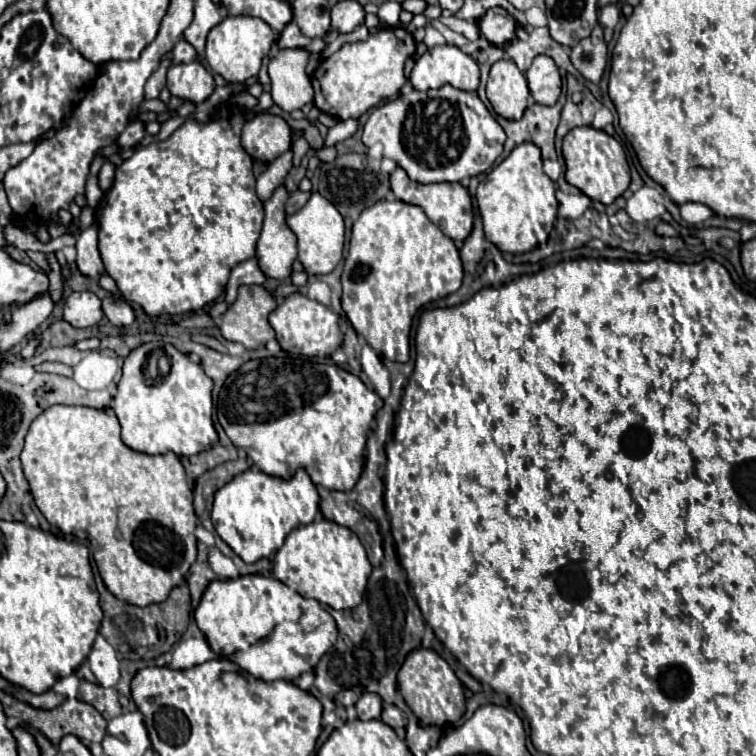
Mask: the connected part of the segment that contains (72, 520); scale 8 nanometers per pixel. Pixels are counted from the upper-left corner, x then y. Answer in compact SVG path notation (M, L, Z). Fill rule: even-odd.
M58 404L58 406L50 406L48 410L44 410L32 422L32 426L26 434L26 444L24 444L20 460L22 460L24 476L30 484L30 492L34 496L34 502L36 502L38 510L44 514L44 518L52 526L60 528L64 534L70 534L78 540L86 540L90 544L90 550L92 550L94 562L98 566L98 572L100 572L106 588L118 600L130 602L132 606L160 604L168 598L170 590L186 578L188 568L196 560L196 536L194 536L196 514L194 514L194 506L192 506L192 488L188 484L184 466L180 464L180 458L174 452L168 452L168 454L162 454L162 456L148 456L148 454L142 454L142 452L134 452L120 440L120 424L118 424L118 418L112 410L96 410L96 408L86 408L86 406L62 406L62 404Z

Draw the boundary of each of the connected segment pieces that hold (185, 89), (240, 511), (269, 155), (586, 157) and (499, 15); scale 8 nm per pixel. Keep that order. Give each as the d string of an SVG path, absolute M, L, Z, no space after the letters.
M202 62L174 64L168 68L168 90L172 96L200 104L216 88L216 82Z
M252 466L216 492L212 522L218 536L244 562L256 562L270 558L282 546L290 530L310 524L318 514L318 502L316 486L304 470L298 470L290 480L282 480Z
M258 114L242 128L244 150L260 162L272 162L292 144L292 130L284 118L274 114Z
M592 126L570 130L564 138L562 154L566 160L566 182L604 206L612 204L620 194L624 194L630 184L630 170L622 146L602 130L594 130Z
M490 8L480 20L478 20L480 34L490 42L490 44L504 44L514 38L514 28L516 20L502 8Z

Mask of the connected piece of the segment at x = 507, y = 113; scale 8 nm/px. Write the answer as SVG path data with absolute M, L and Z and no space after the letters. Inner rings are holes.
M512 60L492 64L486 94L494 112L508 120L520 120L530 100L526 78Z

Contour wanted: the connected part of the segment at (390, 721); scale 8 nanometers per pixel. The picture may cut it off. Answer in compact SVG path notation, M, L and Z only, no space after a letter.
M384 704L382 720L384 720L388 726L392 726L394 732L396 732L400 738L404 738L404 734L406 734L406 732L404 732L406 716L404 716L404 712L402 712L400 708L396 708L396 706L392 706L392 704Z

